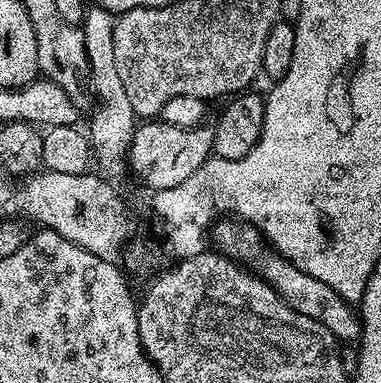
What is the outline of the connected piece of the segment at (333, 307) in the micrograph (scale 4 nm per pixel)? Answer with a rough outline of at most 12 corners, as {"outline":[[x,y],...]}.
{"outline":[[237,219],[213,226],[223,257],[262,277],[342,343],[362,318],[328,283],[304,275]]}

